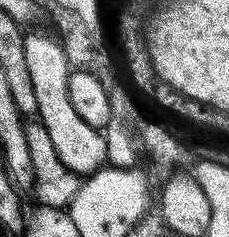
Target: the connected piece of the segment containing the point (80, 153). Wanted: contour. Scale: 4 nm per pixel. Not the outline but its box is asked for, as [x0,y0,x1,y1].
[24,31,107,174]

